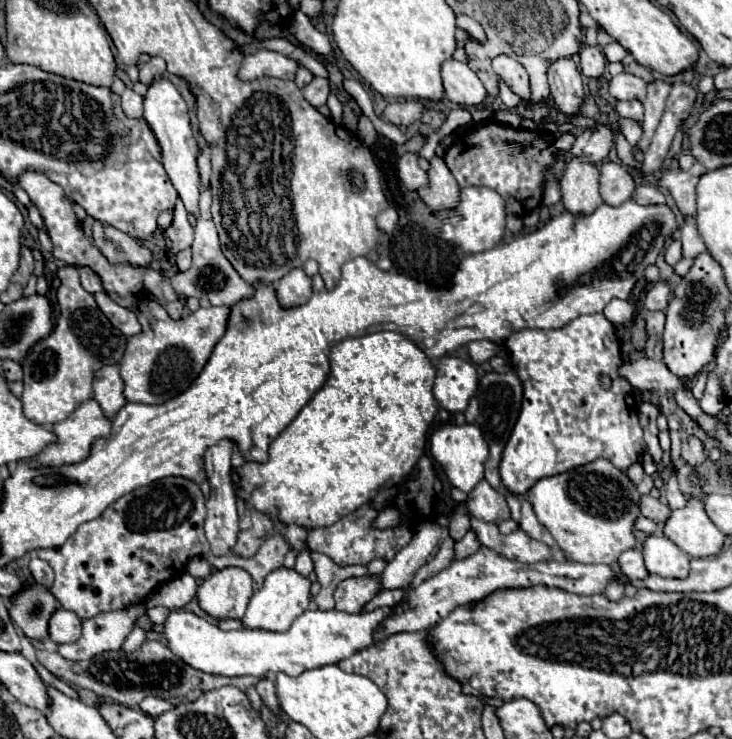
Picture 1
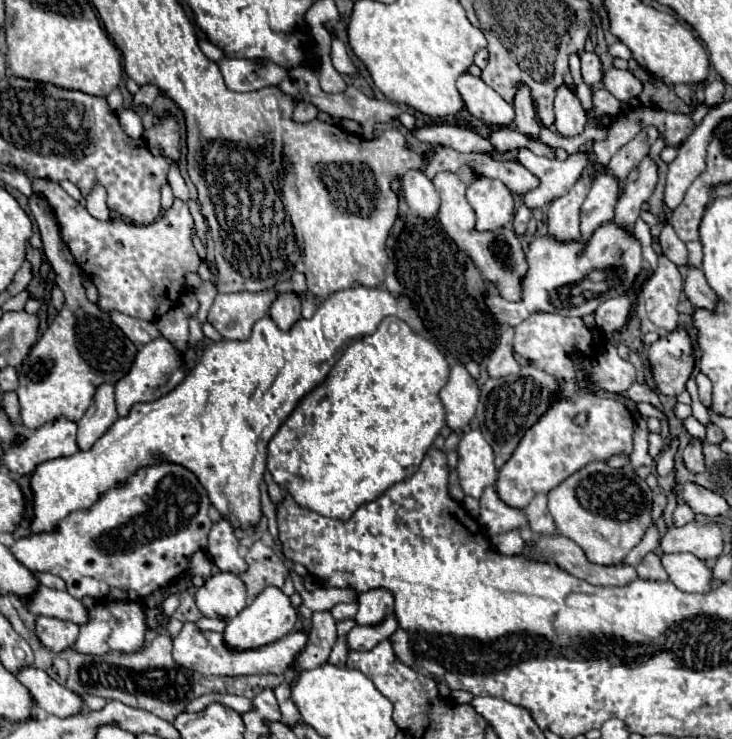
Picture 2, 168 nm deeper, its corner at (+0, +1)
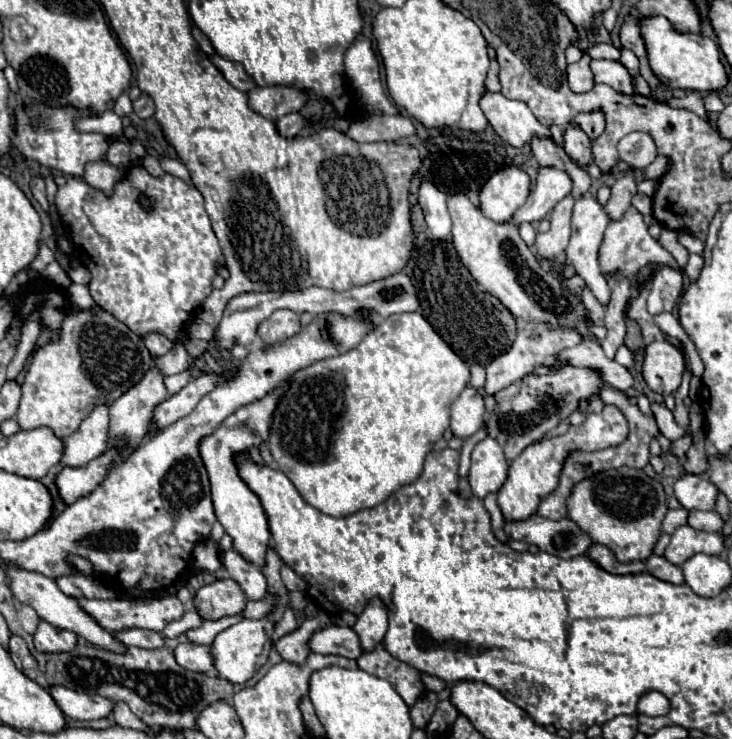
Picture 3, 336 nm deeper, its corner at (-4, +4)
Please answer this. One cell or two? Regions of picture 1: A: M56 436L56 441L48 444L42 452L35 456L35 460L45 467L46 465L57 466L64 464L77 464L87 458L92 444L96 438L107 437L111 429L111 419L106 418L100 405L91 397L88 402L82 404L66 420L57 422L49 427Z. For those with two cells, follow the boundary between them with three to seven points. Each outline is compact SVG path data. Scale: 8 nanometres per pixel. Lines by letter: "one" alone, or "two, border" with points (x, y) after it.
A: one

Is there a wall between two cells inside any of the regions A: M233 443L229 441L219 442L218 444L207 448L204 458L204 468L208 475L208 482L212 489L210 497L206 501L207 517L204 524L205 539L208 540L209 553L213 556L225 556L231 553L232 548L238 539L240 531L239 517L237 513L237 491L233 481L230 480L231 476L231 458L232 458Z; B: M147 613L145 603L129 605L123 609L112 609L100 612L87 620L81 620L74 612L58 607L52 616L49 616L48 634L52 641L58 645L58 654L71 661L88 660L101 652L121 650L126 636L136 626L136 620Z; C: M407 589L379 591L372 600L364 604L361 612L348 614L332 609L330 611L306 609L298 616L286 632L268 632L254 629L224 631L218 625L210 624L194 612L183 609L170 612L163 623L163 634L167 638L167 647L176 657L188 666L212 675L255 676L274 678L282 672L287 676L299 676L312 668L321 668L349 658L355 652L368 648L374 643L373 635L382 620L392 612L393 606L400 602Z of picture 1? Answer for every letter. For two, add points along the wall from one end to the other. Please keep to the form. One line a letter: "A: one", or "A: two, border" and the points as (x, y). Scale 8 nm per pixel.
A: one
B: two, border (82, 620), (79, 637), (74, 641), (59, 645)
C: two, border (392, 607), (377, 607), (372, 611), (360, 612)

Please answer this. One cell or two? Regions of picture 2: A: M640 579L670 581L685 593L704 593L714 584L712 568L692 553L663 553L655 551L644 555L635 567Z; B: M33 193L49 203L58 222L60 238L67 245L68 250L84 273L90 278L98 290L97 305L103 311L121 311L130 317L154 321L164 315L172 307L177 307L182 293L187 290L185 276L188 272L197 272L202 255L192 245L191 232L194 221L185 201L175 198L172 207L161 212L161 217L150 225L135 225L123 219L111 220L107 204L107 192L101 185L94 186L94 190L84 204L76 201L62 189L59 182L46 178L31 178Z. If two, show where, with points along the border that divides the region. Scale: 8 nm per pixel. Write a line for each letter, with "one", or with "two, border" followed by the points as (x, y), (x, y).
A: two, border (660, 552), (658, 555), (661, 566), (669, 579)
B: two, border (84, 204), (84, 207), (95, 218), (103, 221), (111, 220)

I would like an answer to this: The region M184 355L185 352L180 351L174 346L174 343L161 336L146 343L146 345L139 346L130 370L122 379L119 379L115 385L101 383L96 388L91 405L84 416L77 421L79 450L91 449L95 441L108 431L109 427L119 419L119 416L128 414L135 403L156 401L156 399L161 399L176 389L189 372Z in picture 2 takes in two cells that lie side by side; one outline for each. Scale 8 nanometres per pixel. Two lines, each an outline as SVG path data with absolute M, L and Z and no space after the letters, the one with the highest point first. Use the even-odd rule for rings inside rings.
M161 336L139 346L130 370L115 384L115 401L119 416L128 414L135 403L156 401L176 389L189 372L184 355L185 352Z
M101 383L96 388L86 413L77 421L79 450L91 449L95 441L102 437L117 419L119 414L115 401L115 385Z

